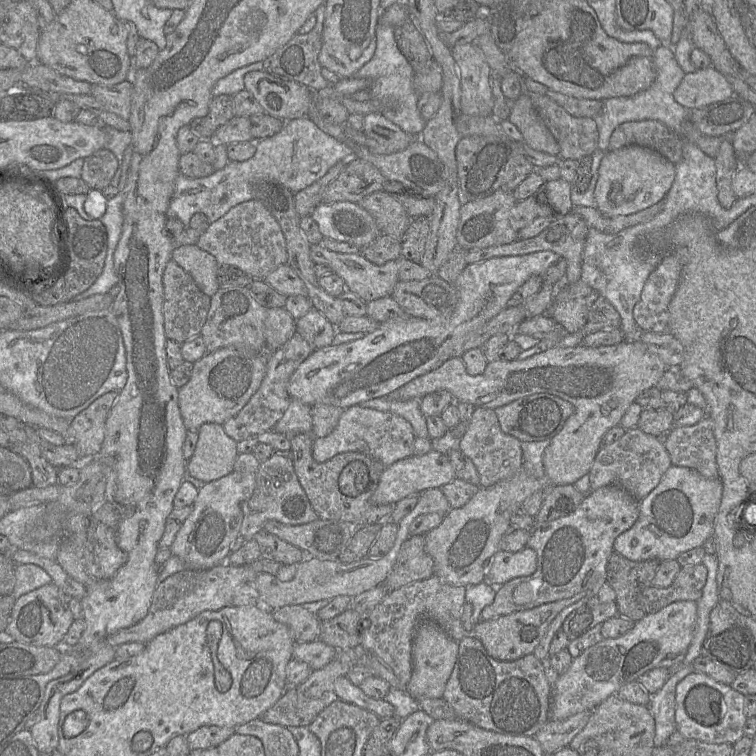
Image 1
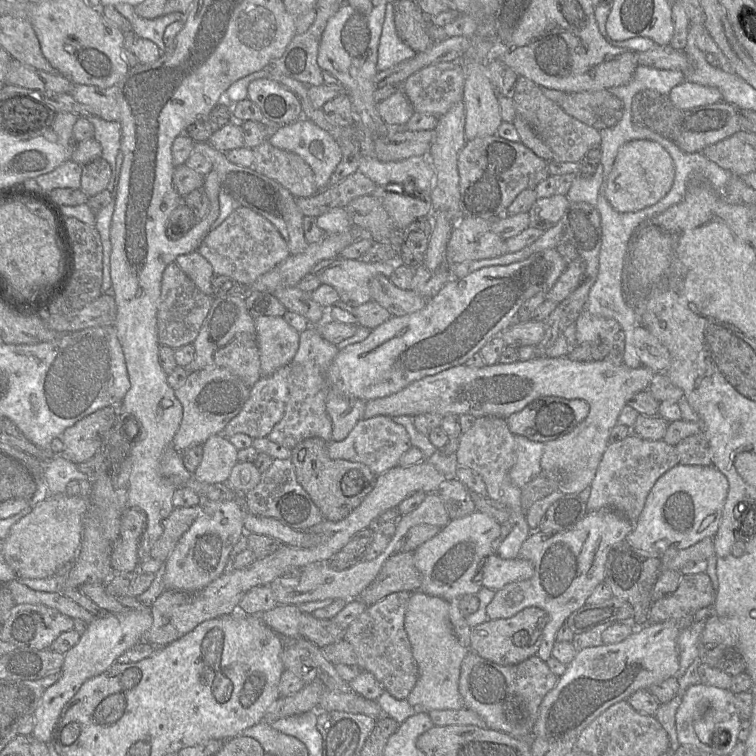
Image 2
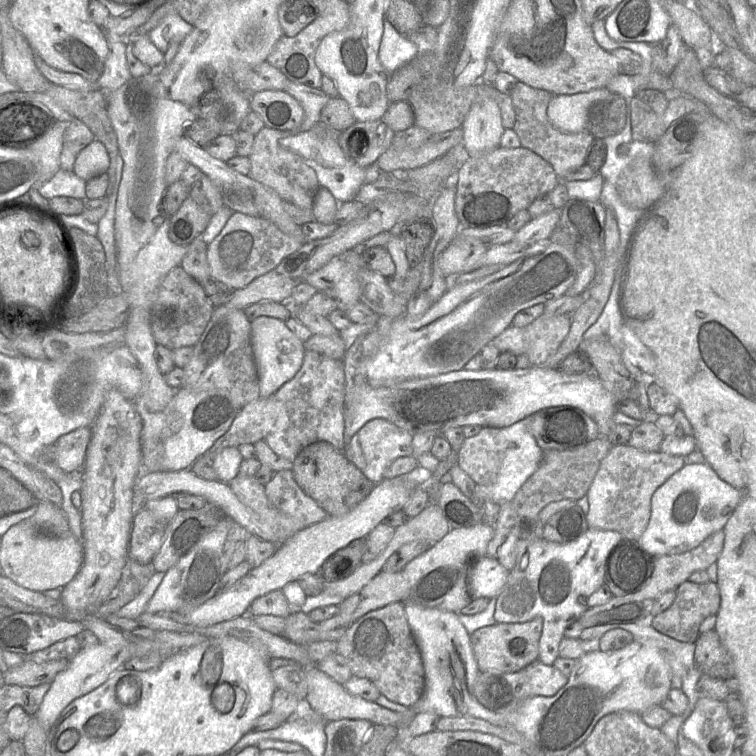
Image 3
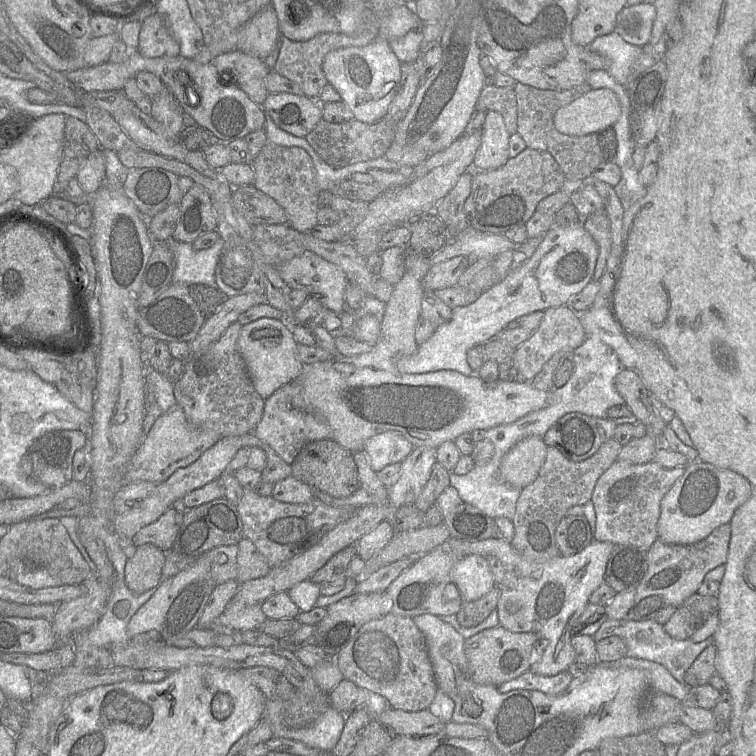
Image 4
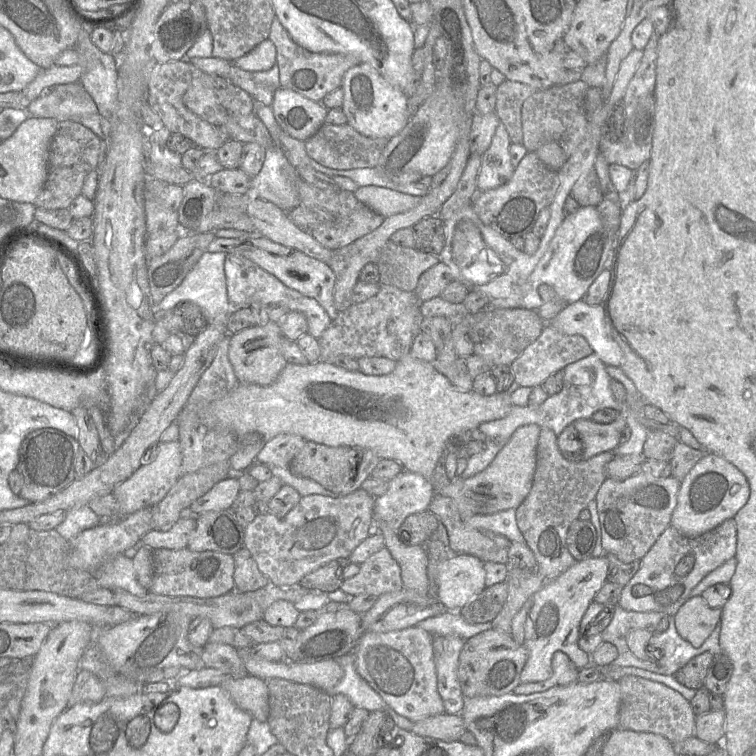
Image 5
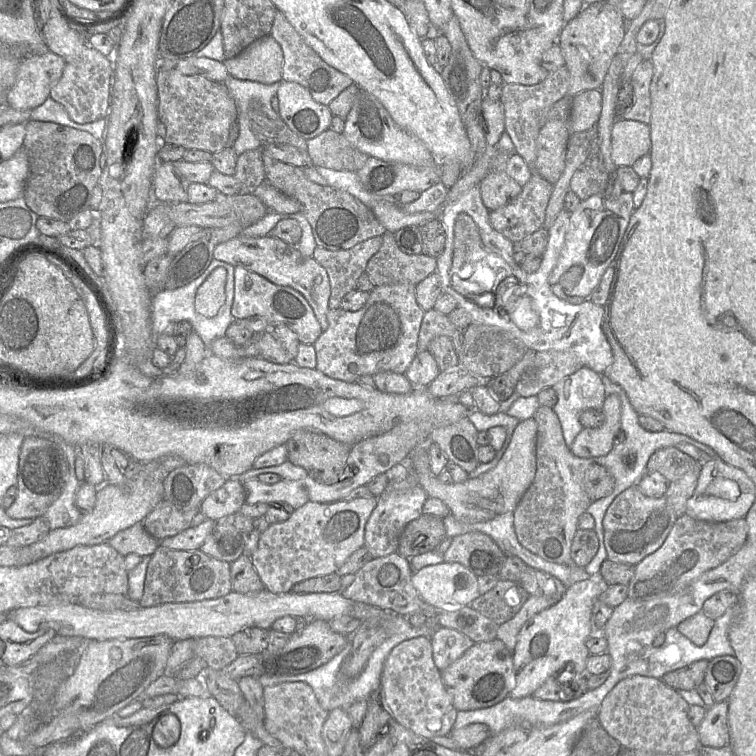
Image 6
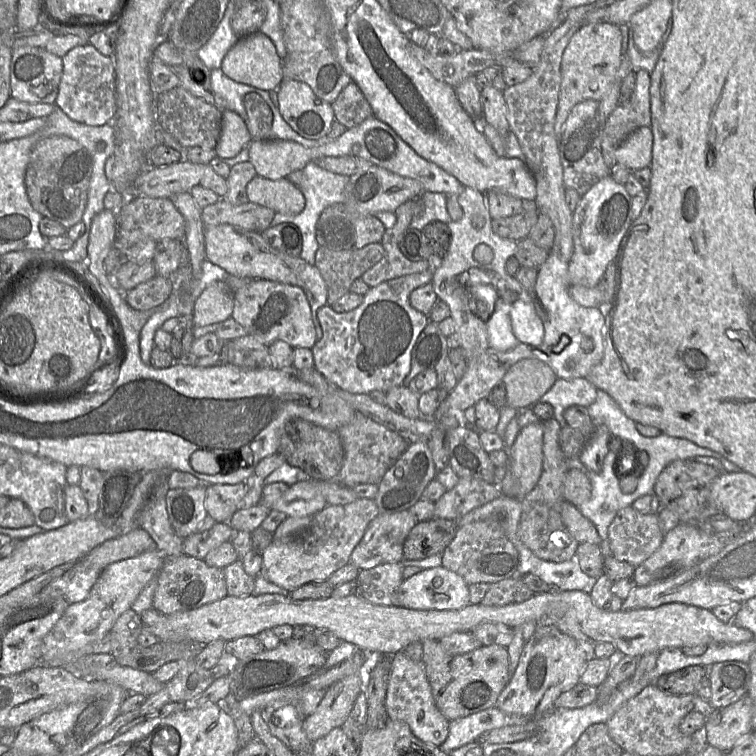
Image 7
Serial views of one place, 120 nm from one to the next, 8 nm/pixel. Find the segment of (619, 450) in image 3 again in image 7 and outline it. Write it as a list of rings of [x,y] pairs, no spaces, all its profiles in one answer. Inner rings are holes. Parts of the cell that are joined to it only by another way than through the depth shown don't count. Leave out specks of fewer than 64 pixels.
[[[628,506],[616,513],[608,527],[607,551],[637,566],[661,546],[664,537],[658,514],[643,514]]]

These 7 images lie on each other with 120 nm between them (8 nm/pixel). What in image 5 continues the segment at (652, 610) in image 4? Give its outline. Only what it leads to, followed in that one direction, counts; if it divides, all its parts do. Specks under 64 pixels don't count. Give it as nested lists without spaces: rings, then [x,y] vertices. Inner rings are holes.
[[[734,519],[697,537],[682,535],[668,526],[640,560],[640,568],[622,588],[618,606],[627,611],[662,612],[674,616],[690,598],[692,589],[711,571],[735,558],[737,527]]]

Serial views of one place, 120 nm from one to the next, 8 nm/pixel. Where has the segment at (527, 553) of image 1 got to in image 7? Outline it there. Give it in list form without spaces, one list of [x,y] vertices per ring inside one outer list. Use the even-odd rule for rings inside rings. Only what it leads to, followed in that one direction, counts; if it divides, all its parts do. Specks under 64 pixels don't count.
[[[443,566],[428,568],[404,580],[398,589],[398,606],[413,610],[459,610],[470,604],[469,585]]]

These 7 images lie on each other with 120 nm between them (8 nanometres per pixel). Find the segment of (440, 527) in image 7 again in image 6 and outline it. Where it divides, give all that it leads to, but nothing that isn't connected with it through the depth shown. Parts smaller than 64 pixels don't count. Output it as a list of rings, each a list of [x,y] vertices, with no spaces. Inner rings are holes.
[[[422,514],[405,526],[396,552],[410,559],[434,550],[446,538],[443,518]]]

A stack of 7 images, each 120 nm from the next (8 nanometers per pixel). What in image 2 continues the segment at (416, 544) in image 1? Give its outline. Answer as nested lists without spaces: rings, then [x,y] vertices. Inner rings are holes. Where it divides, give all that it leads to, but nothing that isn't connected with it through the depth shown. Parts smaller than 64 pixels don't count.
[[[414,551],[393,553],[358,599],[368,607],[395,592],[414,593],[420,585],[421,576],[414,564]]]

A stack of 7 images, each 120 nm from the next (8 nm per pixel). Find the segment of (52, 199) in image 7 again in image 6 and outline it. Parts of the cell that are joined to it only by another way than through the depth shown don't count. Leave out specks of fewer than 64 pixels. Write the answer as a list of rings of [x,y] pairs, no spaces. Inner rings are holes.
[[[29,120],[23,148],[29,159],[29,174],[23,197],[39,217],[69,222],[90,207],[90,200],[102,173],[100,156],[102,140],[89,132],[53,122]]]

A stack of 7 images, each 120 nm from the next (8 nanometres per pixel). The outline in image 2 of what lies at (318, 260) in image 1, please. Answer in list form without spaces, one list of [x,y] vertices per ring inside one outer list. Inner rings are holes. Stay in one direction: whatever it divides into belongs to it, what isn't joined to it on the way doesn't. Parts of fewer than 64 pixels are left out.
[[[336,257],[317,263],[311,273],[314,274],[322,284],[332,286],[339,294],[339,299],[352,307],[360,306],[372,301],[369,282],[379,274],[389,277],[396,266],[396,262],[365,263],[361,259],[345,259]]]

